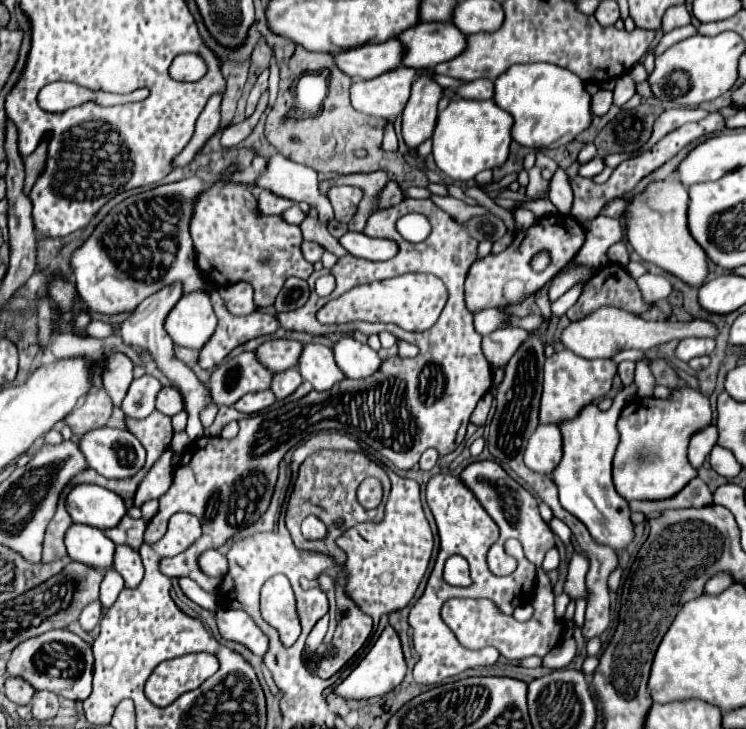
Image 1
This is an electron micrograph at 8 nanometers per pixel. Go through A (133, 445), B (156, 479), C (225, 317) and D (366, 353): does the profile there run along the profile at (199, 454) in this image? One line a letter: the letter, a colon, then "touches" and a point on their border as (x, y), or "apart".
A: apart
B: touches (171, 485)
C: touches (277, 319)
D: touches (367, 377)

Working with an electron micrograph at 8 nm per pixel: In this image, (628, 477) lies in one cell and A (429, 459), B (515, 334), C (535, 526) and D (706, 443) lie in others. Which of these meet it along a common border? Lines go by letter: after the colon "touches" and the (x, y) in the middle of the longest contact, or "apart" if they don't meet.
A: apart
B: apart
C: apart
D: touches (688, 447)

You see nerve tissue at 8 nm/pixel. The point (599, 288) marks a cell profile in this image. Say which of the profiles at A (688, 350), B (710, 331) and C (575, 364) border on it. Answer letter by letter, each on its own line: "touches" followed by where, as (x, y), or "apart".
A: apart
B: touches (608, 306)
C: apart

